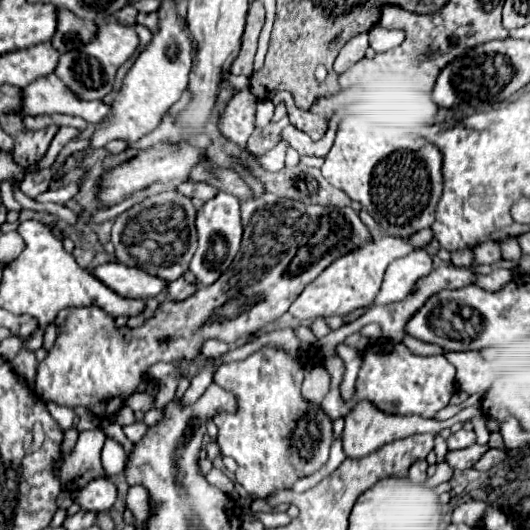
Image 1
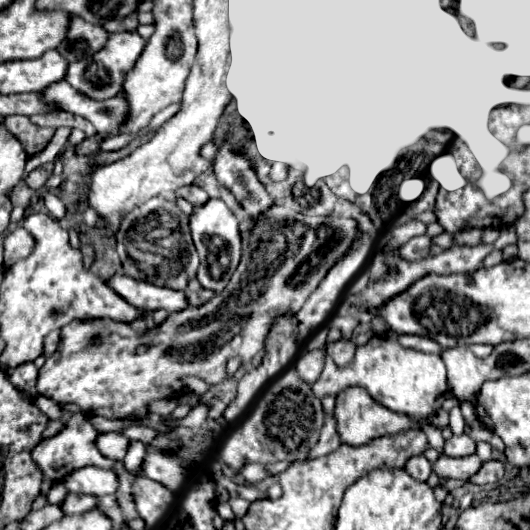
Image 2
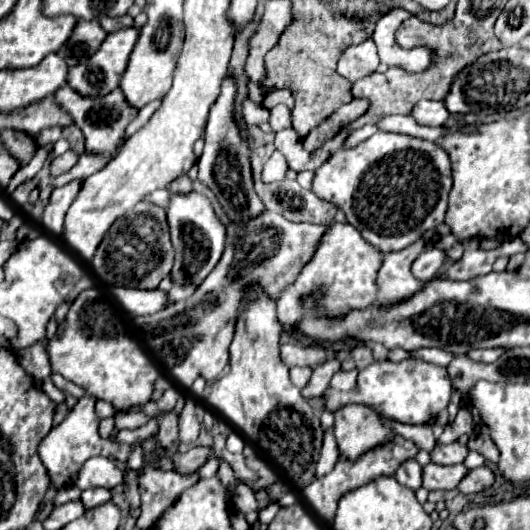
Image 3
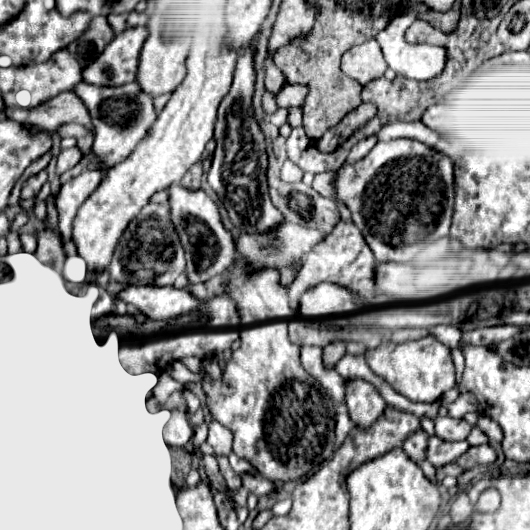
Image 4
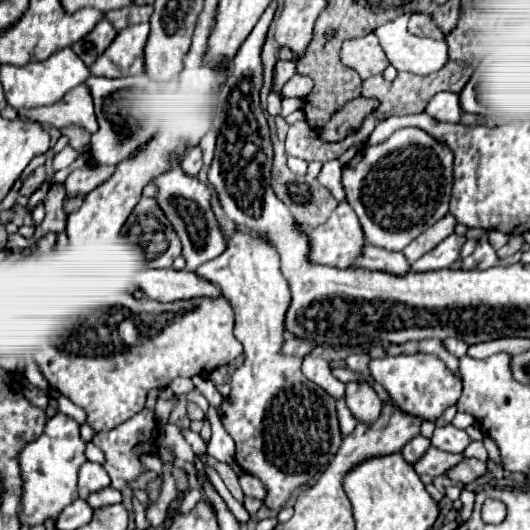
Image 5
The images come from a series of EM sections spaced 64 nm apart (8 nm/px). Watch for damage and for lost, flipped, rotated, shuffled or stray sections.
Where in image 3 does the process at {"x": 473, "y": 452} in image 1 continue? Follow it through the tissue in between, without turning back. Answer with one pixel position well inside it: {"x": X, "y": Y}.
{"x": 437, "y": 477}

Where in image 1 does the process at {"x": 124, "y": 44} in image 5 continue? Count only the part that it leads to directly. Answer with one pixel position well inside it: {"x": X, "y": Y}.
{"x": 86, "y": 73}

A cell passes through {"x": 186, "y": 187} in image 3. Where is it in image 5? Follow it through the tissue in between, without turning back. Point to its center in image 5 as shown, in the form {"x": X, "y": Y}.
{"x": 193, "y": 161}

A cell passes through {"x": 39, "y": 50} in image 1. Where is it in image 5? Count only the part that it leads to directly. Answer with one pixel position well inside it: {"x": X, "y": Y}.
{"x": 42, "y": 84}

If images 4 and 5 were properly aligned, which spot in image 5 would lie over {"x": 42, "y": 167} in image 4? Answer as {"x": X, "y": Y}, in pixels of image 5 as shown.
{"x": 42, "y": 164}

